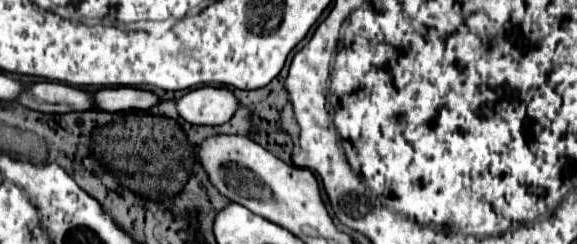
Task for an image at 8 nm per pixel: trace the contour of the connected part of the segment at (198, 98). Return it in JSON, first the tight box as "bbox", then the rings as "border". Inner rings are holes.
{"bbox":[176,87,238,125],"border":[[[200,87],[176,101],[180,115],[194,125],[224,125],[238,109],[236,95],[226,87]]]}

